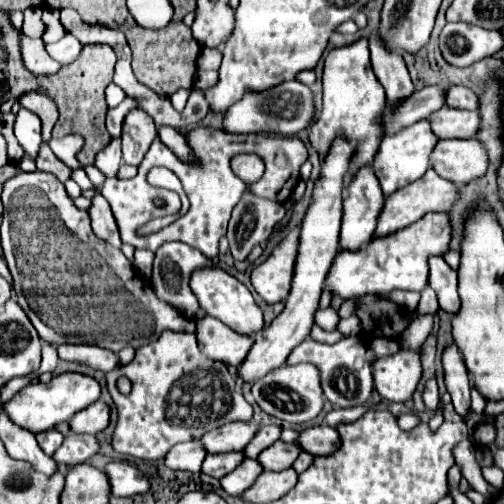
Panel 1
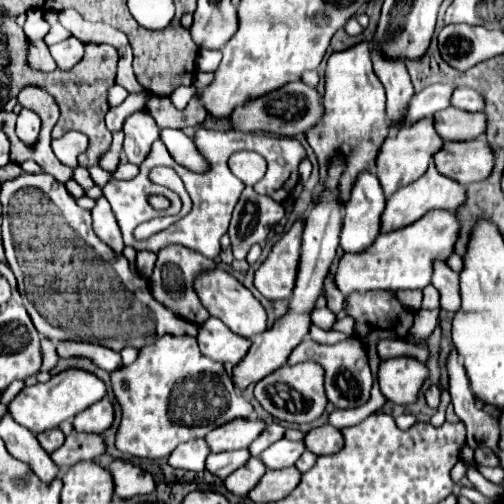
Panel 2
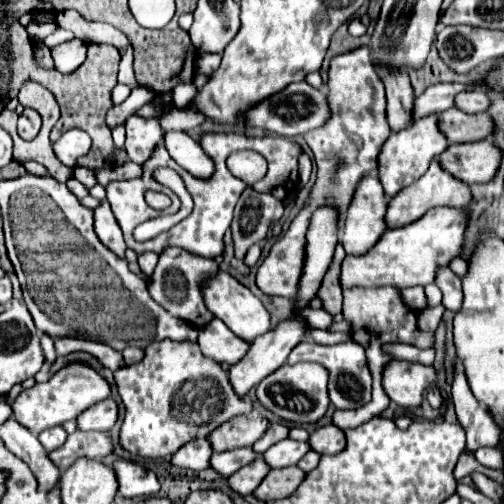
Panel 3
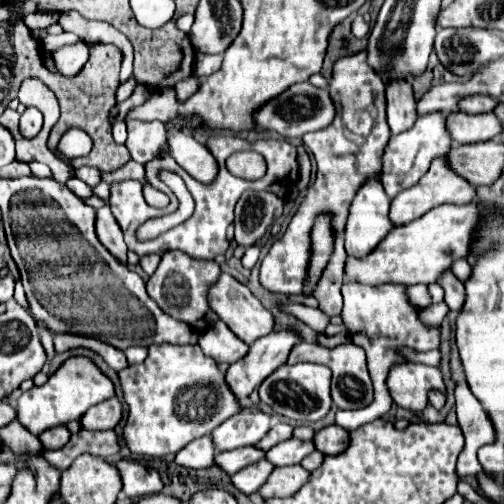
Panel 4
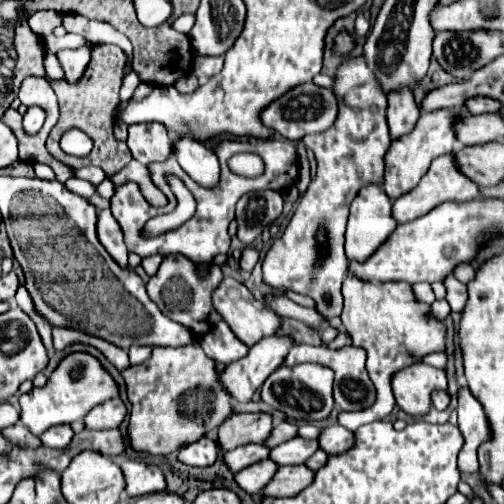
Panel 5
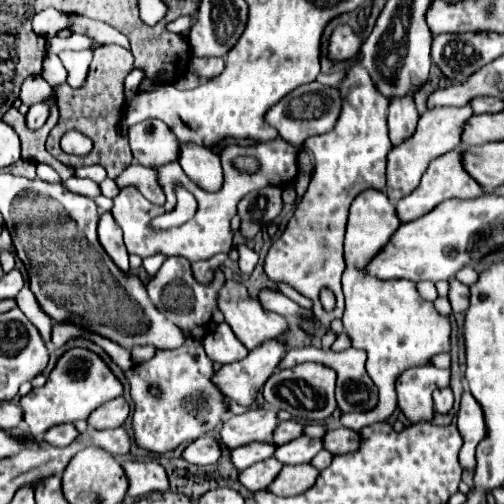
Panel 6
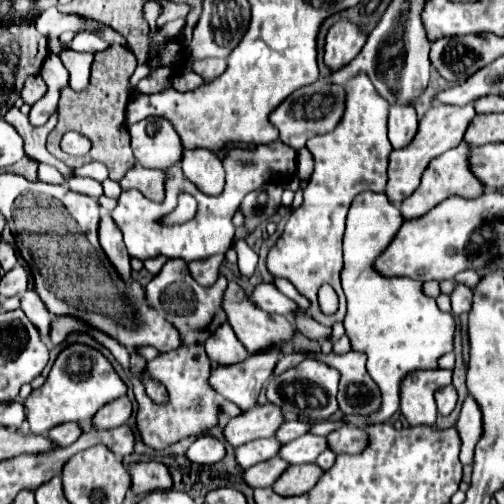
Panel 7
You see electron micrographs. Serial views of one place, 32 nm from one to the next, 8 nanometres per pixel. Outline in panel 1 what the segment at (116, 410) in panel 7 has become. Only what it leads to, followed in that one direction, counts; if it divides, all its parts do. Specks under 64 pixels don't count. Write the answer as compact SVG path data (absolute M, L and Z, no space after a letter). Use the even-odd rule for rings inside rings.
M98 400L70 418L70 430L78 434L96 434L104 430L108 422L110 422L110 410L104 402Z

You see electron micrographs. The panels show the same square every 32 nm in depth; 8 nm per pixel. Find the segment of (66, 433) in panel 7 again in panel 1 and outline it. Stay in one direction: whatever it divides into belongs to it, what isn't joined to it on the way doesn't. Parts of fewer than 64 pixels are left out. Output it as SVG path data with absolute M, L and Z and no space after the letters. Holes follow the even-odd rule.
M50 428L50 430L38 432L38 434L36 434L36 440L38 440L38 446L42 448L42 452L44 452L46 456L52 456L52 454L56 452L56 448L60 448L64 436L62 436L60 432L56 432L54 428Z

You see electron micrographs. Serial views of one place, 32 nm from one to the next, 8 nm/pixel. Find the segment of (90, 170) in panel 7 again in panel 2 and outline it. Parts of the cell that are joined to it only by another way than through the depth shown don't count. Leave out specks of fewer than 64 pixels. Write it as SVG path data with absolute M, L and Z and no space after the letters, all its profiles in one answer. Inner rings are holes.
M78 166L73 170L72 178L86 191L92 188L95 184L91 179L87 168Z

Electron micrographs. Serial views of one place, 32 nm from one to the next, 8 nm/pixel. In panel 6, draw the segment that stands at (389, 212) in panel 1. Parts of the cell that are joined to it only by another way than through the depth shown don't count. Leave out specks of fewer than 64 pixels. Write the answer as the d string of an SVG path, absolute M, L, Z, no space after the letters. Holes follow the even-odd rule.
M452 150L452 152L446 152L444 156L438 156L436 160L432 160L432 164L424 172L418 188L398 200L396 216L400 218L400 222L410 222L410 220L416 220L416 218L428 214L432 208L436 208L444 200L450 200L450 198L468 200L468 198L478 198L478 196L482 196L482 188L460 166L460 152Z

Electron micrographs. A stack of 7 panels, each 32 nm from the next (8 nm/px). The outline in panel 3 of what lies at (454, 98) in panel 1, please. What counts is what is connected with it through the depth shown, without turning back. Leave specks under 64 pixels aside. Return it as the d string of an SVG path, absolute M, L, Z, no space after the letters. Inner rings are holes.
M462 90L456 94L456 102L454 106L468 112L468 114L476 114L476 112L484 112L488 108L488 98L484 96L484 92L480 90Z

